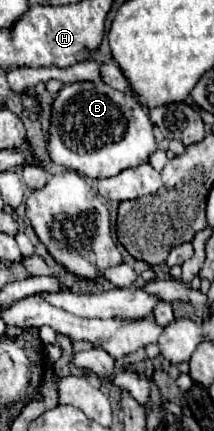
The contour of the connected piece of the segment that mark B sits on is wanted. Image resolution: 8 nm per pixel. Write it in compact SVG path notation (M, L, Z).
M104 82L66 84L52 104L50 122L50 158L88 178L116 176L126 168L148 162L150 154L156 150L148 112L134 96L118 92Z

